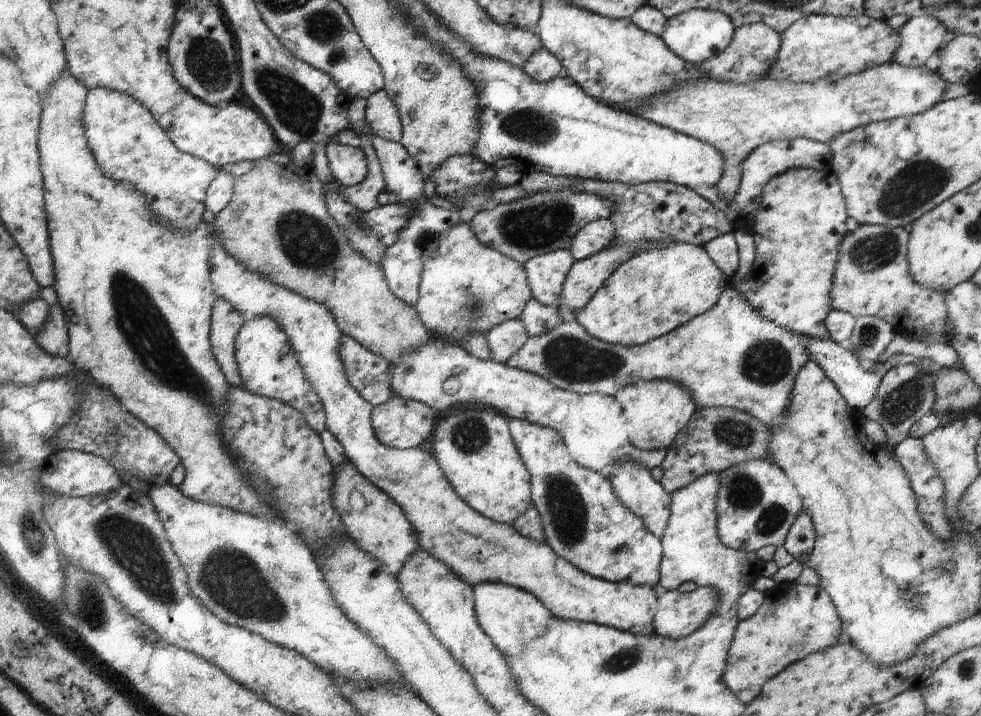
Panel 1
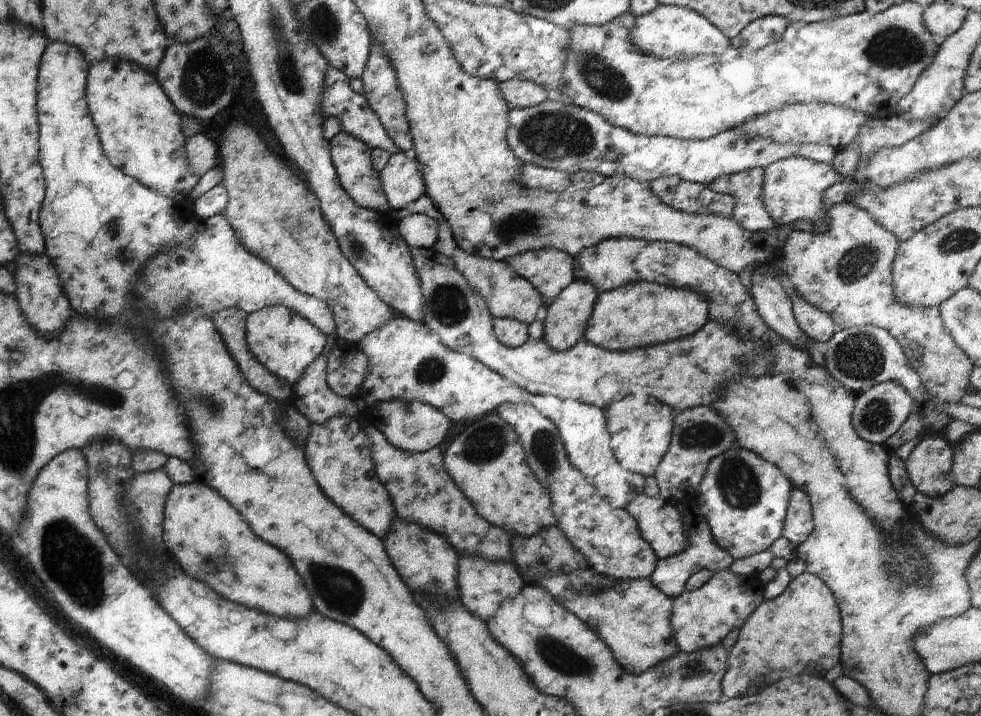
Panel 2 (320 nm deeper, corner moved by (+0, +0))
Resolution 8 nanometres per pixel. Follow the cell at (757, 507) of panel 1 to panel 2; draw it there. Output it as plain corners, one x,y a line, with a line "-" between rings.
735,445
708,462
693,493
712,539
736,559
768,550
782,536
791,487
787,477
774,464

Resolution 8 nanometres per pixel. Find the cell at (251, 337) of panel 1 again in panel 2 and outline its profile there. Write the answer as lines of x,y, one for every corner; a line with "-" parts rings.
284,306
263,307
246,316
244,339
249,352
280,381
290,384
319,356
325,344
325,335
307,320

